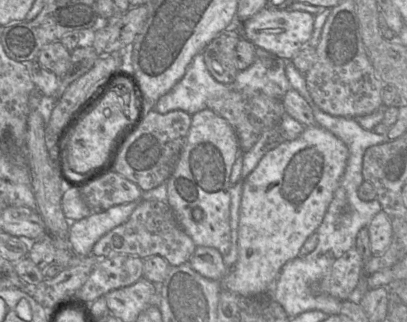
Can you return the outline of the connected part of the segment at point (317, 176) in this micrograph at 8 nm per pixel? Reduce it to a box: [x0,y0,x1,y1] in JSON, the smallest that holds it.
[190,124,347,297]

